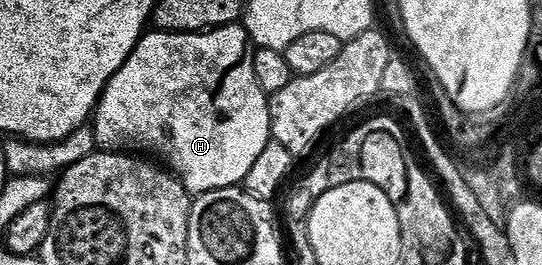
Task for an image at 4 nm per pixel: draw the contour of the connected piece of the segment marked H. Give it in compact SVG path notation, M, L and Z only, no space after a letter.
M243 24L202 33L148 31L100 97L94 114L96 144L110 153L131 151L163 163L180 178L189 194L230 189L243 183L258 155L272 140L269 100L254 75L254 46Z

